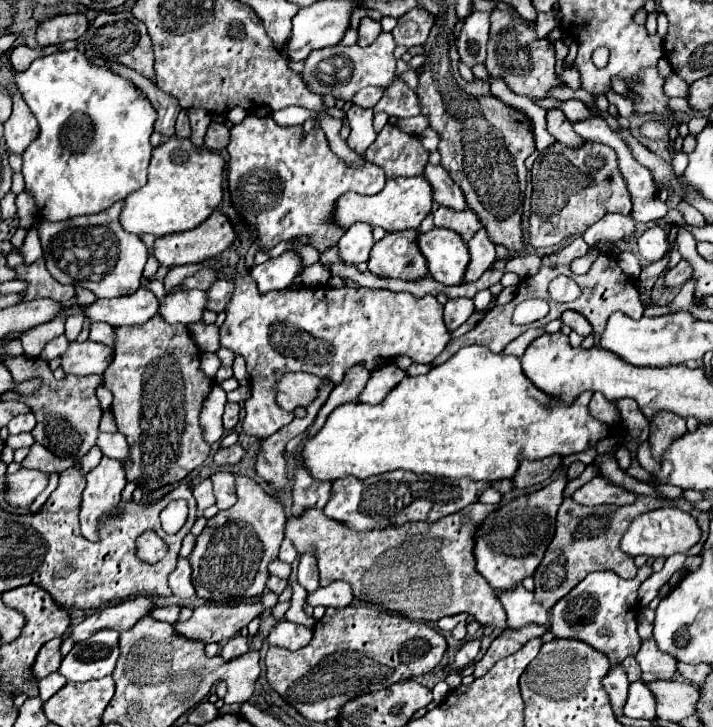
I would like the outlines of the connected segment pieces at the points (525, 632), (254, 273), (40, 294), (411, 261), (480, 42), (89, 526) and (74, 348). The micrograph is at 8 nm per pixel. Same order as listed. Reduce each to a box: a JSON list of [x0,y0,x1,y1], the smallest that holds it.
[[473,624,547,678],[249,250,303,294],[7,250,75,300],[369,230,427,280],[457,12,489,66],[79,456,125,540],[61,340,113,376]]

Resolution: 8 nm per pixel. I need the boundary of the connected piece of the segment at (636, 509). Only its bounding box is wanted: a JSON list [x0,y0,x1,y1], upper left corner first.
[535,494,693,610]

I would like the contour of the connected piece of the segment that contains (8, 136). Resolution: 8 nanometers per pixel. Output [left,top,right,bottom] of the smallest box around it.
[5,88,39,154]

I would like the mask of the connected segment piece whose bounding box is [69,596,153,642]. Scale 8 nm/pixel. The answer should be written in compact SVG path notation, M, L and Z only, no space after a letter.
M137 596L133 600L125 600L117 606L109 606L105 610L99 610L93 616L79 622L77 626L73 626L69 638L73 642L83 642L91 634L95 634L99 630L105 630L105 628L117 630L117 632L129 630L139 618L149 614L151 608L153 608L153 602L147 596Z

